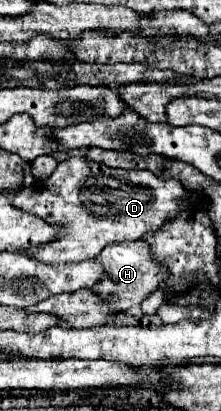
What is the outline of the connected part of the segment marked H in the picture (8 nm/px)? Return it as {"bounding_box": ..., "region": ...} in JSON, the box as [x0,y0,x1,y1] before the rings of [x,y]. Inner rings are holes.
{"bounding_box":[90,239,166,313],"region":[[[140,239],[108,245],[102,249],[102,253],[96,257],[96,261],[102,263],[104,277],[90,289],[106,301],[110,301],[110,297],[112,297],[114,301],[110,303],[110,309],[114,313],[116,311],[124,313],[130,307],[140,305],[156,289],[156,285],[166,277],[166,267],[162,267],[162,265],[154,263],[154,259],[150,259],[150,249]]]}

